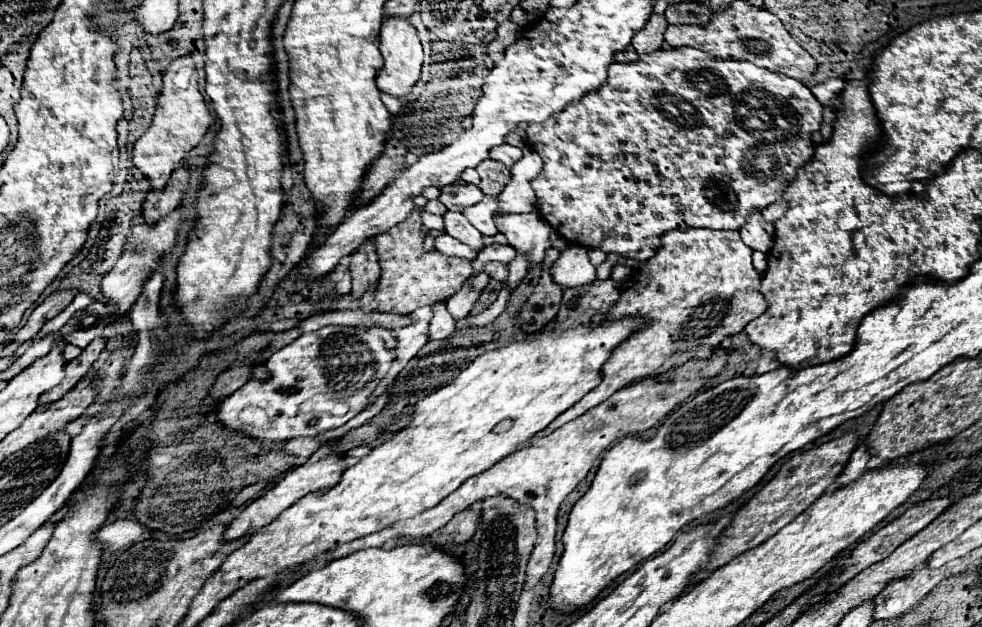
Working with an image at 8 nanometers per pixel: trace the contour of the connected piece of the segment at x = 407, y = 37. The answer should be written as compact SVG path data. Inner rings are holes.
M384 19L380 31L380 53L384 57L384 69L378 71L376 85L382 93L404 97L420 79L422 69L422 45L416 29L406 19Z

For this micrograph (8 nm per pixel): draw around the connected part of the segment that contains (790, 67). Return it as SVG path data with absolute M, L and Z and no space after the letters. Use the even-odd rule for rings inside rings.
M734 1L726 11L714 13L706 25L668 25L664 39L670 47L696 47L718 59L750 61L776 73L784 73L798 81L806 81L816 73L818 63L792 39L782 21L766 9L752 7L748 1Z

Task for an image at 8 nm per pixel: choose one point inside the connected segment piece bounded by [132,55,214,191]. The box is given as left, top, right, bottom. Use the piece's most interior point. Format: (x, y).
(182, 118)

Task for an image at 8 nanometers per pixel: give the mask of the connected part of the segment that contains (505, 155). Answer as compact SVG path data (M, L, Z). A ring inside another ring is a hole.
M504 143L502 147L494 147L494 151L490 151L490 157L496 161L502 161L506 167L512 167L522 157L522 149Z

